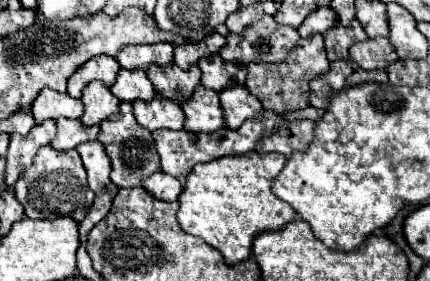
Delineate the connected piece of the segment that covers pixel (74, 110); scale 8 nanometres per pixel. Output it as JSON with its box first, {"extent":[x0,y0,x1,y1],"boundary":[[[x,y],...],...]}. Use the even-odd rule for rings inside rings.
{"extent":[31,89,83,123],"boundary":[[[43,89],[37,99],[31,105],[31,113],[35,117],[35,123],[43,123],[45,119],[79,119],[83,115],[83,101],[73,99],[67,93],[57,93],[51,89]]]}

